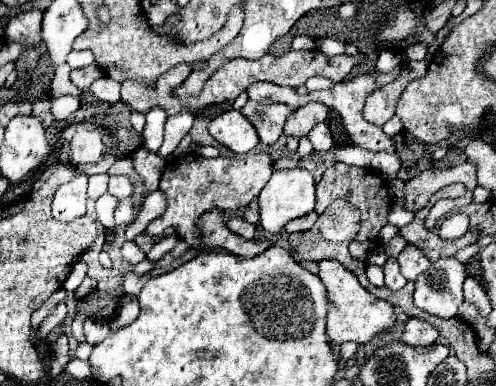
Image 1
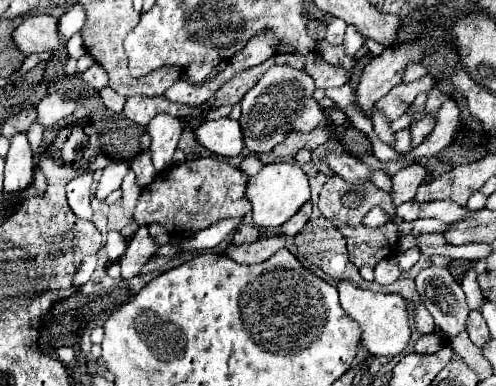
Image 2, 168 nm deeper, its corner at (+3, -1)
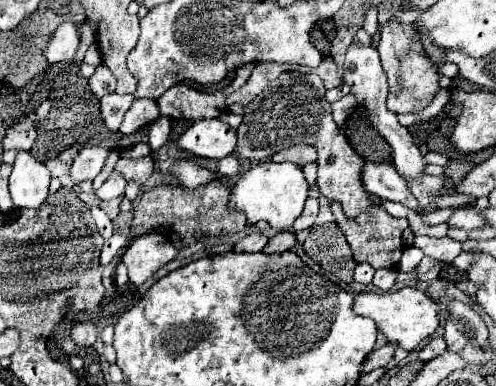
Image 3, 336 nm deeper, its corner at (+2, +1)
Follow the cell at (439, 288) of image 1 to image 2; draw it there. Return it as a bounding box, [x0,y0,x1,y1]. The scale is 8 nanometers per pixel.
[415,266,469,342]

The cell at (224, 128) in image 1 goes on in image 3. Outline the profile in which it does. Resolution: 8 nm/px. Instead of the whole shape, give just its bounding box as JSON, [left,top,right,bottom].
[180,118,236,158]

